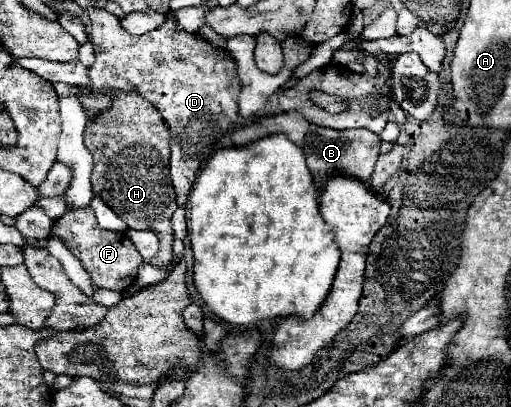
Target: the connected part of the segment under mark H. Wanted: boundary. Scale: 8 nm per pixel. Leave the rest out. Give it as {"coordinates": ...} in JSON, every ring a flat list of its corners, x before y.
{"coordinates":[[137,92,113,94,111,106,105,112,87,118,85,146,95,158,91,174,93,192,99,194,131,230,151,230,159,238,159,258,151,260,155,266,169,264,173,244,171,214,177,202,169,178,169,144,169,126,151,102]]}

